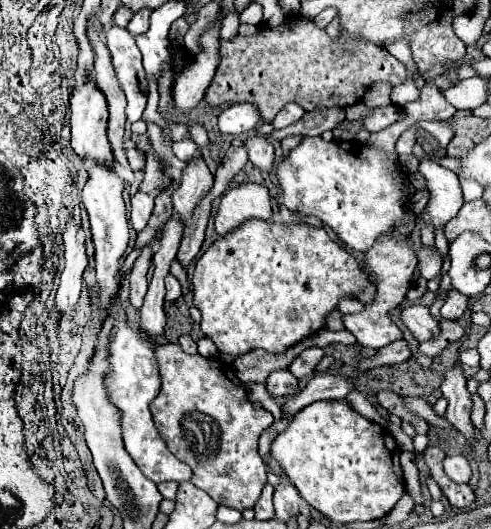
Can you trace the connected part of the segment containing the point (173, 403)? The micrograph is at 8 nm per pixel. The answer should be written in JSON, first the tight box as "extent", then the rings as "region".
{"extent":[151,344,273,510],"region":[[[161,344],[157,348],[157,362],[161,374],[161,392],[151,402],[151,414],[169,450],[193,468],[191,482],[205,490],[217,504],[237,510],[253,508],[267,484],[267,466],[257,452],[257,442],[263,430],[273,424],[273,414],[265,408],[255,410],[247,398],[243,382],[235,376],[231,364],[219,358],[203,358],[201,354],[185,354],[179,344]]]}

